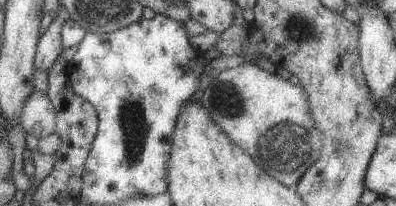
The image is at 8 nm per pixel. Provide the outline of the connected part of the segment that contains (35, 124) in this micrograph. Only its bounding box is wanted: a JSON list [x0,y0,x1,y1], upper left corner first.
[21,92,56,140]

